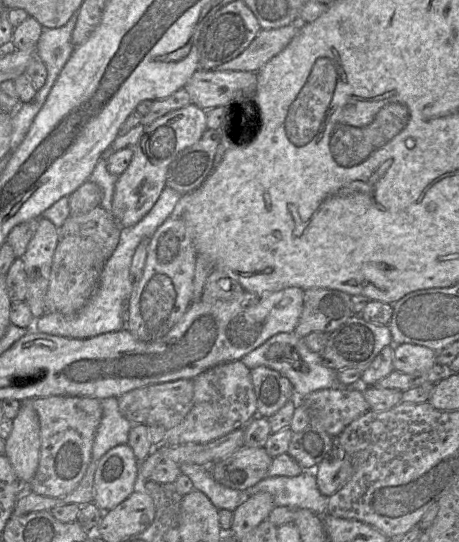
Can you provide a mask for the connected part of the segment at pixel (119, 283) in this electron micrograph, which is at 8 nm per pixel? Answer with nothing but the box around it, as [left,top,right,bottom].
[31,187,182,339]

